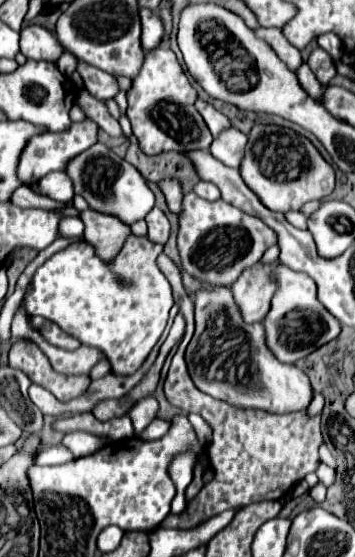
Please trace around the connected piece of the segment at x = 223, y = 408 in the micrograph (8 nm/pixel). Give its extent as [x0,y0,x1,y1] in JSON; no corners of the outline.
[161,348,323,528]

